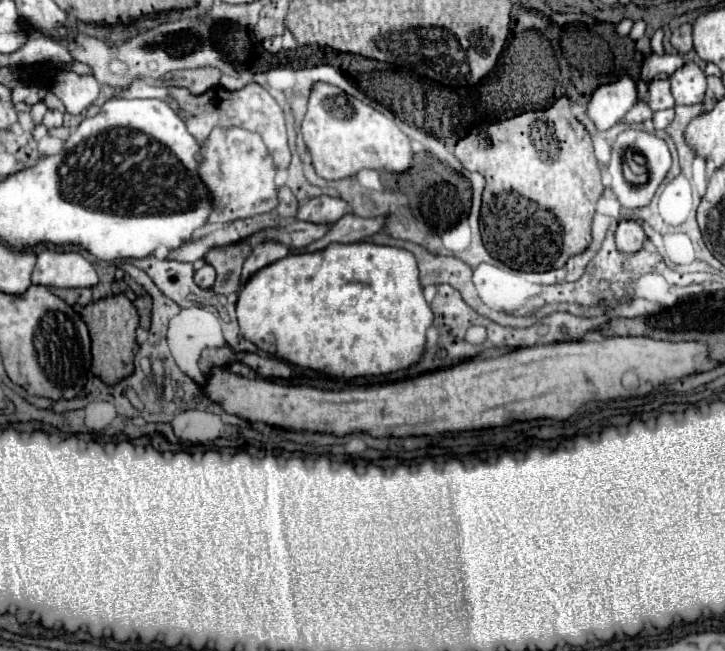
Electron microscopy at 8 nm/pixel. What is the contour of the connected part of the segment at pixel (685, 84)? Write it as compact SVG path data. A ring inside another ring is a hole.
M686 62L670 76L672 96L676 104L696 104L704 100L706 90L706 74L696 62Z

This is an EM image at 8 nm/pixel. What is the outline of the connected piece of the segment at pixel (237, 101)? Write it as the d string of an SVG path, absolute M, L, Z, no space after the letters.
M248 84L242 90L230 92L224 90L222 86L216 86L200 96L192 96L184 88L170 88L170 94L182 104L184 114L188 116L188 132L198 140L204 142L208 132L214 126L230 128L230 126L240 126L250 132L258 132L268 146L274 162L278 168L286 168L290 164L290 150L288 150L288 140L286 140L286 126L284 126L284 114L282 108L276 104L276 100L258 84Z

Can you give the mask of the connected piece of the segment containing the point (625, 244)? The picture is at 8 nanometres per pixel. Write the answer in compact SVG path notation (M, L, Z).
M622 220L616 226L616 246L622 252L636 252L644 244L644 230L636 220Z

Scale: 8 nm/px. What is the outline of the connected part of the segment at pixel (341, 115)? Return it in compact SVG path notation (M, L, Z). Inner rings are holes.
M316 82L310 88L306 116L302 120L302 136L312 156L316 174L326 180L340 180L358 174L362 168L406 172L412 164L408 136L372 106L348 96L338 86Z

